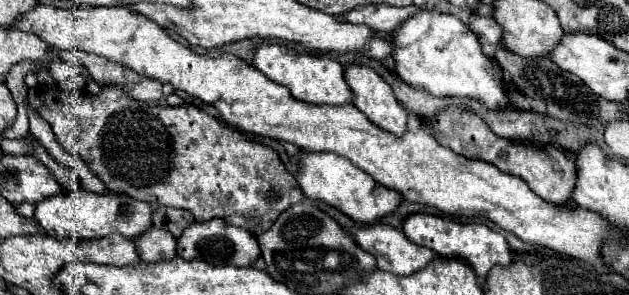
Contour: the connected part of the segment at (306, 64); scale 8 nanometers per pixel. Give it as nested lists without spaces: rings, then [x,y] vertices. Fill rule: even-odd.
[[[262,42],[256,46],[252,64],[266,74],[270,80],[290,88],[292,96],[302,102],[310,104],[350,104],[352,94],[344,82],[342,66],[326,54],[310,54],[310,52],[296,52],[294,48],[282,44]]]

